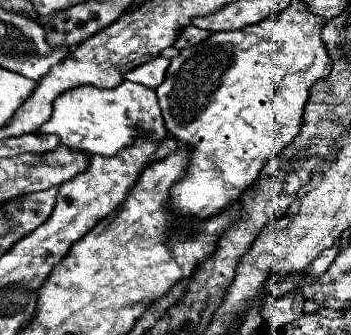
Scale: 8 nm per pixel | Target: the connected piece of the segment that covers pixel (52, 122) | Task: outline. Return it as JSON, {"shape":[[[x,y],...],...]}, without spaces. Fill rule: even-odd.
{"shape":[[[123,81],[113,89],[81,85],[65,91],[55,99],[55,113],[39,133],[41,131],[59,135],[61,143],[71,149],[99,155],[115,155],[123,147],[131,145],[133,137],[141,133],[147,133],[153,139],[163,139],[167,135],[155,91],[131,81]]]}

